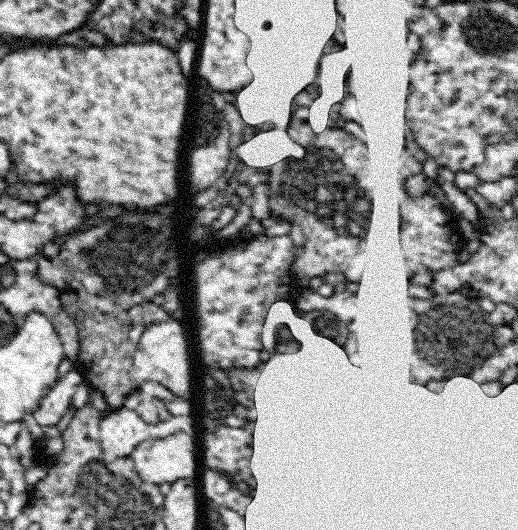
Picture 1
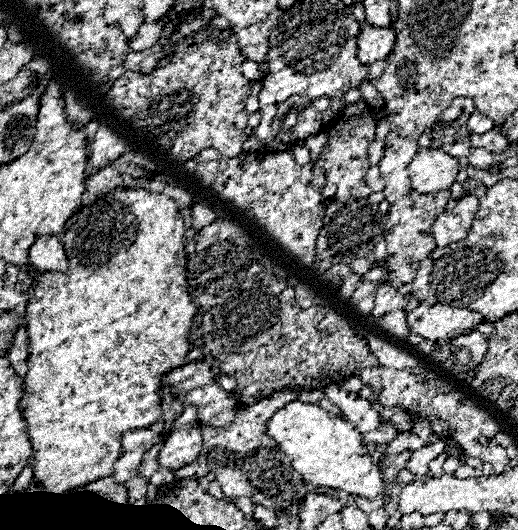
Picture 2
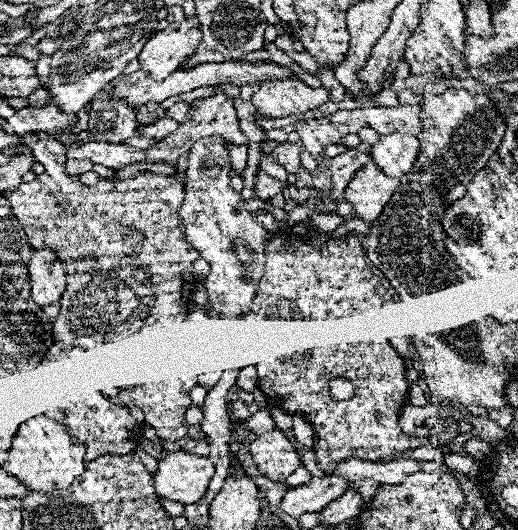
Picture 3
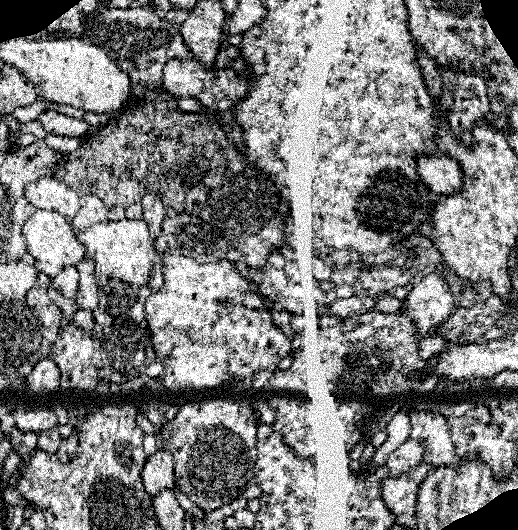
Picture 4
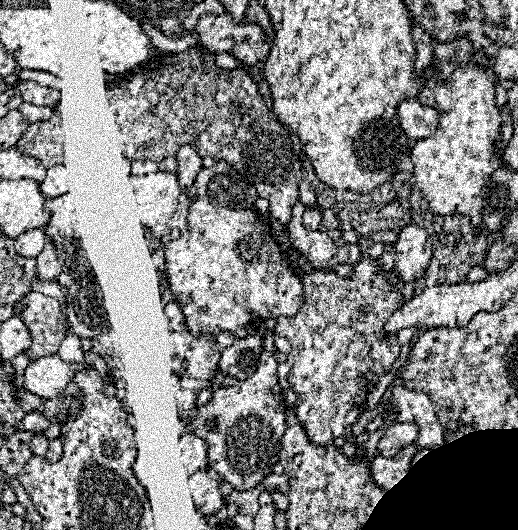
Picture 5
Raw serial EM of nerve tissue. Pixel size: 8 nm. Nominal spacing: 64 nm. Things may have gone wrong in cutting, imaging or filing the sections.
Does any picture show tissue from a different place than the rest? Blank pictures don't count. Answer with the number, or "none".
3

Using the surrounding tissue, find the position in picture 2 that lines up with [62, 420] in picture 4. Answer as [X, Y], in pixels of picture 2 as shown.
[459, 132]

